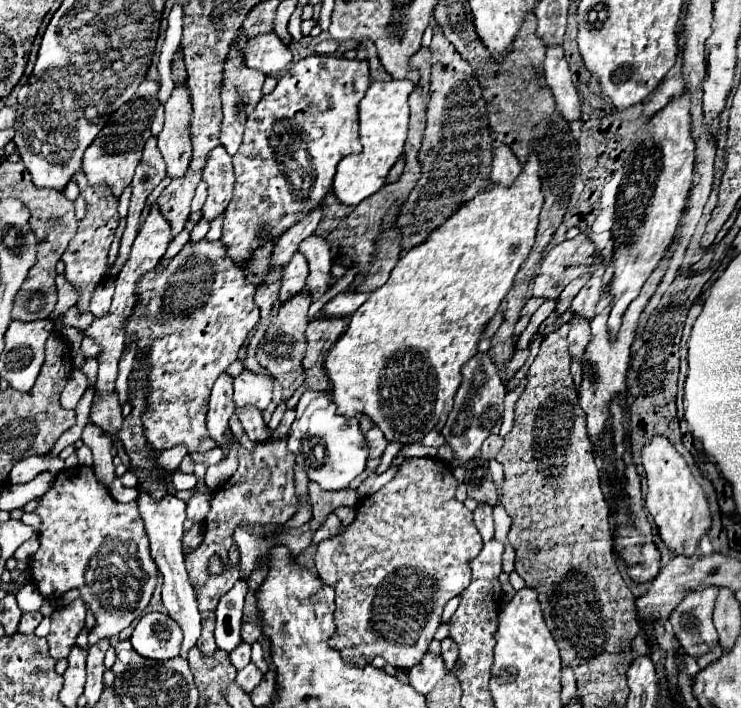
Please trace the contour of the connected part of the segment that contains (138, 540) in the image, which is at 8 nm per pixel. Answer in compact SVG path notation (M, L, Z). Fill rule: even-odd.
M75 466L55 476L51 490L41 498L41 504L35 512L41 516L41 544L31 558L31 576L35 580L35 586L45 598L59 598L63 592L71 588L77 588L81 592L83 600L89 604L95 616L95 626L89 632L89 644L119 634L123 628L127 628L135 618L143 614L157 586L159 570L147 550L149 542L137 512L137 502L119 504L111 498L109 490L97 482L93 468Z

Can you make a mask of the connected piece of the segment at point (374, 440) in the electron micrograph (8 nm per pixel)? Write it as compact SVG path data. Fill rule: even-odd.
M373 426L367 434L367 444L369 444L369 458L377 458L385 452L385 446L387 446L387 440L383 438L383 432L379 430L379 426Z

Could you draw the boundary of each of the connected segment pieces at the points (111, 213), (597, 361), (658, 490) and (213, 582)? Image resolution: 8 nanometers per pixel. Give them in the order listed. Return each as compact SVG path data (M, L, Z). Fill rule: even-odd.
M79 172L75 176L81 194L87 202L87 214L85 218L79 222L77 234L73 236L73 240L69 242L67 250L63 252L63 262L65 262L65 278L77 286L81 290L81 296L77 300L77 306L81 308L81 312L89 310L89 300L91 300L91 292L95 290L95 286L107 276L107 252L109 246L113 242L115 230L119 226L119 214L117 214L117 198L111 194L111 190L105 184L95 184L89 186L87 178L83 176L83 172Z
M671 244L671 248L665 252L665 258L659 262L657 270L649 276L649 280L645 282L641 294L631 302L631 306L627 308L625 316L623 316L623 324L621 324L621 330L617 334L617 340L611 342L609 336L607 336L607 310L603 310L601 314L597 314L593 320L591 320L591 342L587 344L585 348L585 358L587 362L593 366L595 370L595 382L589 382L585 376L583 376L583 384L579 388L579 402L581 402L581 408L585 410L587 414L587 432L589 432L589 438L595 446L595 450L599 450L599 444L597 444L597 438L603 434L605 430L605 420L607 420L607 412L605 412L605 406L611 402L613 396L625 396L625 390L627 390L627 384L625 384L625 374L627 374L627 368L629 368L629 362L631 362L631 344L633 344L633 338L635 338L635 326L637 326L637 320L639 320L639 314L643 312L647 300L651 298L651 294L655 292L661 276L665 274L665 268L669 264L669 258L673 254L673 248L675 244Z
M655 434L641 452L643 468L647 472L647 496L645 506L649 514L655 520L655 526L659 530L661 540L673 550L675 554L691 556L697 548L699 538L709 530L711 526L711 512L707 496L701 488L701 484L691 474L685 458L675 450L669 438Z
M227 430L227 432L229 432L231 444L237 446L239 466L231 478L227 478L219 488L213 490L211 510L205 518L203 542L195 550L185 552L187 574L191 578L191 584L195 586L199 612L201 612L201 620L203 620L203 632L201 632L201 638L197 640L197 648L203 652L203 656L211 656L217 650L215 640L213 640L217 602L241 578L241 574L239 574L241 566L239 564L231 566L231 562L229 562L229 548L235 544L233 542L235 528L241 522L249 522L253 526L285 524L295 514L295 486L293 486L295 458L293 458L293 454L287 452L287 436L269 438L267 442L259 442L253 450L245 450L241 444L235 442L231 430ZM213 554L219 554L225 564L225 570L217 576L207 574L207 562Z

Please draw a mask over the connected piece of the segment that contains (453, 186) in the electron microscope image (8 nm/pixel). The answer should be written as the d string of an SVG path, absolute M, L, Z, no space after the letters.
M439 26L433 28L431 54L431 100L427 106L425 138L419 152L423 174L399 216L399 226L403 228L403 250L421 244L431 230L443 224L463 202L471 200L491 182L491 130L479 82L475 80L471 66L463 62Z

